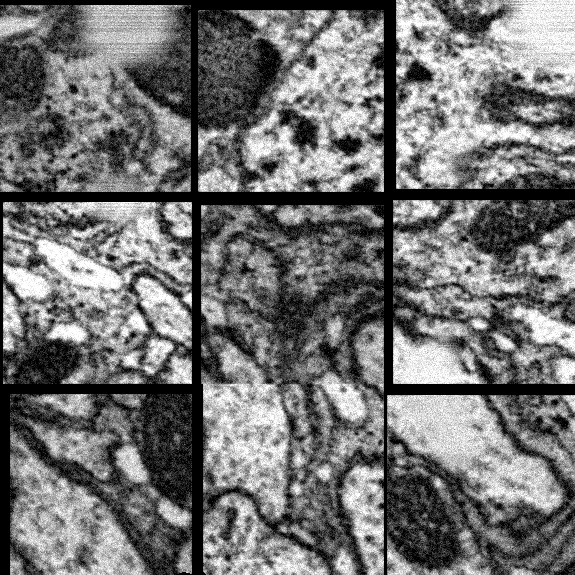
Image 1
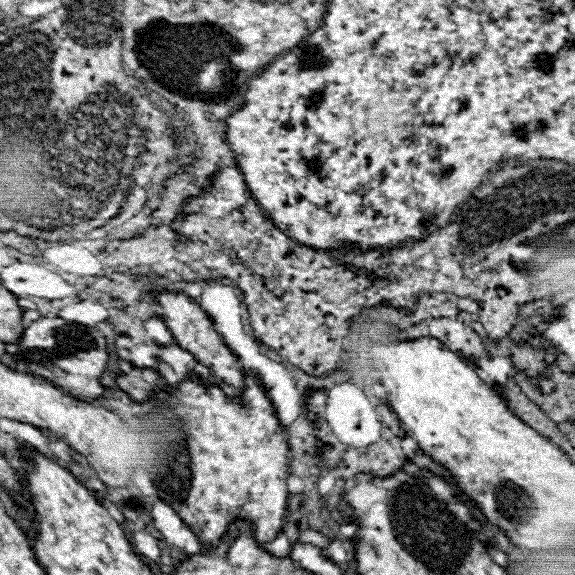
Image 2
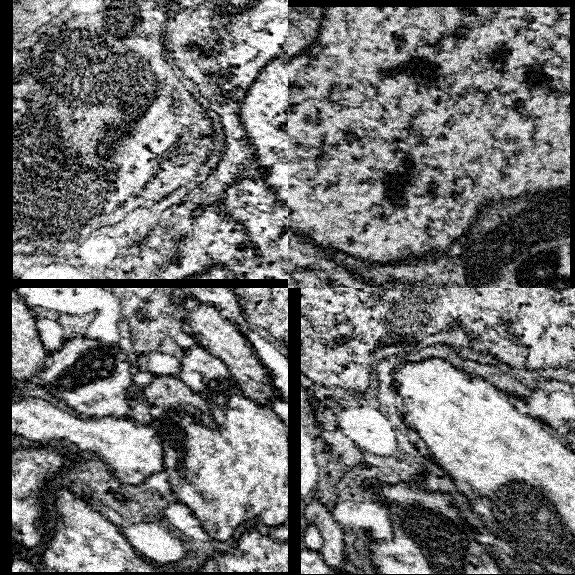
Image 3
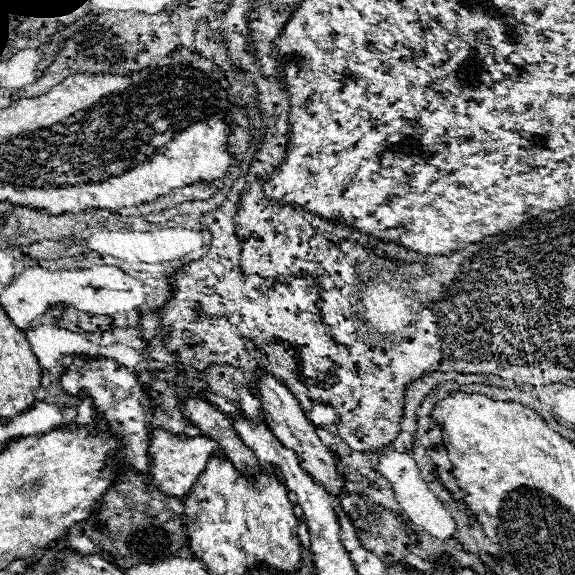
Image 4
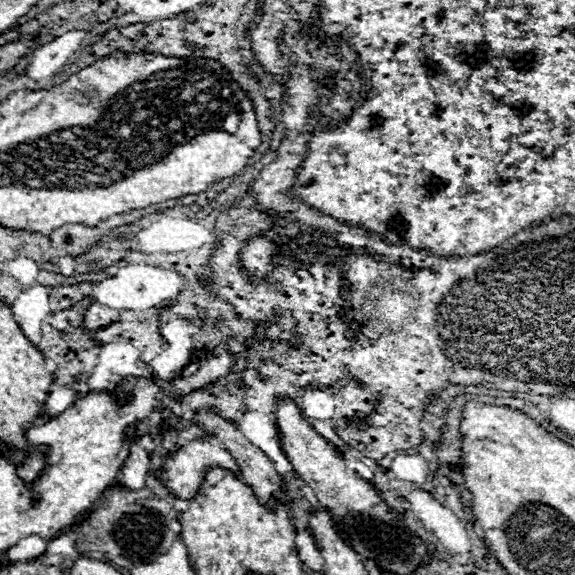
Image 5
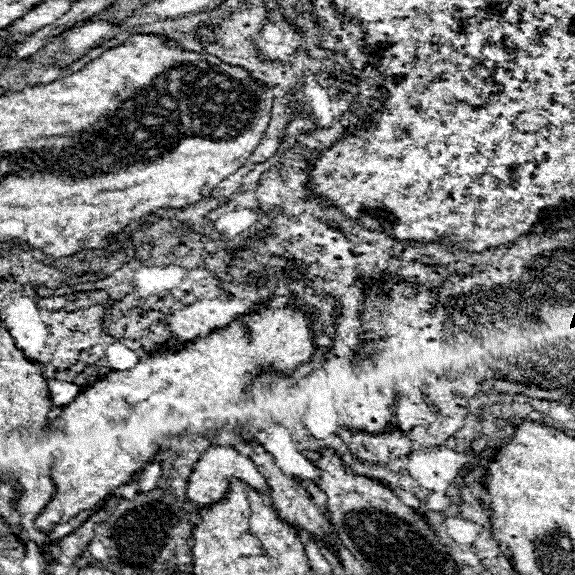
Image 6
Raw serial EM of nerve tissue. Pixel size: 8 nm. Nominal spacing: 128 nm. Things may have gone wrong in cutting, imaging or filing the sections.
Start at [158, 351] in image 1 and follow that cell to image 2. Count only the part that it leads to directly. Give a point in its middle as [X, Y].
[175, 361]

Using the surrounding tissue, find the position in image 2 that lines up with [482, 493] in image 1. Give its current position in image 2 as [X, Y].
[483, 484]

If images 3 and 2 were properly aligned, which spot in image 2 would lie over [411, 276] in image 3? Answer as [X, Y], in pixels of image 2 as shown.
[412, 272]

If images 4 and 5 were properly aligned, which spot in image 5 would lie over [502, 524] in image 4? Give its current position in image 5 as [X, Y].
[497, 521]

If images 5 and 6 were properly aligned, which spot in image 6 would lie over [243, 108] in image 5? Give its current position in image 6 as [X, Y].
[236, 110]

